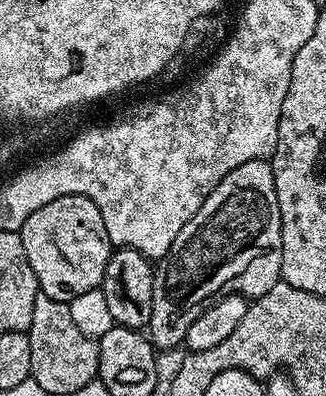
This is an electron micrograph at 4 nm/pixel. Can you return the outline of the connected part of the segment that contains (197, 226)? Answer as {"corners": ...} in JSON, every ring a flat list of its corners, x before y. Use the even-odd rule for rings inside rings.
{"corners":[[266,160,236,166,188,218,168,254,157,261,152,286,148,339,155,349,181,345,188,326,203,308,223,294,257,298,282,280,282,223,276,202,273,163]]}

